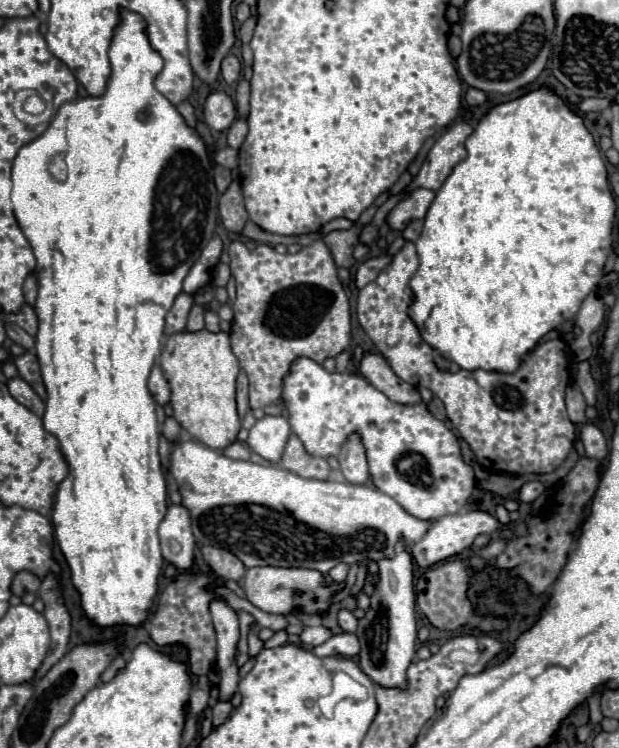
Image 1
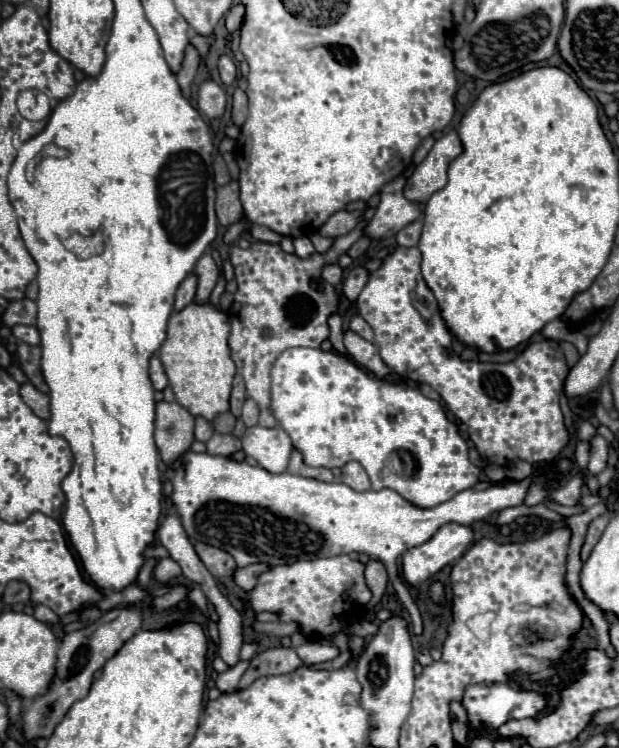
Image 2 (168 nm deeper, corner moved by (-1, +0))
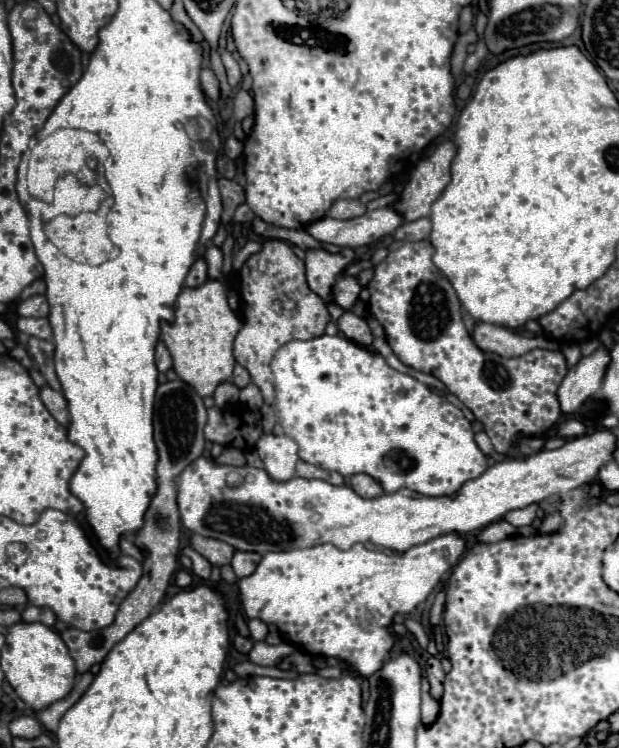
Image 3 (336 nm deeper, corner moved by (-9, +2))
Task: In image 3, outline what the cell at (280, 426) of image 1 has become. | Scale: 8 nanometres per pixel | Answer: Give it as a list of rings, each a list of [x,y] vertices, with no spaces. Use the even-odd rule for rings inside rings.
[[[263,433],[255,445],[261,461],[265,463],[265,471],[269,473],[271,479],[275,481],[287,481],[295,475],[295,463],[299,461],[299,455],[297,455],[297,443],[287,437],[287,435],[275,435],[275,433]]]

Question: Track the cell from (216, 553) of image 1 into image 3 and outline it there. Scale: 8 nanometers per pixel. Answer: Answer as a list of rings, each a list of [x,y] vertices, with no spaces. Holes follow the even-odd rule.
[[[193,535],[191,537],[191,547],[201,553],[211,565],[217,565],[217,567],[223,567],[223,565],[229,565],[231,563],[231,555],[235,555],[235,549],[223,541],[217,541],[217,539],[207,539],[207,537],[201,537],[201,535]]]

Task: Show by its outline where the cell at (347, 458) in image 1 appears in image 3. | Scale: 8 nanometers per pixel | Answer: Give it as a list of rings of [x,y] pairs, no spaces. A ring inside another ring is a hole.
[[[365,473],[353,475],[353,477],[351,477],[351,487],[353,487],[353,491],[355,491],[357,495],[367,497],[367,499],[379,497],[379,495],[383,493],[381,485],[379,485],[373,477],[369,477],[369,475],[365,475]]]

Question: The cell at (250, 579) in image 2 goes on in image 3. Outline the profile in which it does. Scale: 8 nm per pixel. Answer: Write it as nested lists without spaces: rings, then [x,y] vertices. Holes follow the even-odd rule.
[[[237,551],[233,555],[233,561],[231,561],[231,567],[235,571],[235,575],[239,579],[251,575],[251,571],[255,571],[255,567],[259,565],[259,559],[261,555],[259,553],[245,553],[245,551]]]

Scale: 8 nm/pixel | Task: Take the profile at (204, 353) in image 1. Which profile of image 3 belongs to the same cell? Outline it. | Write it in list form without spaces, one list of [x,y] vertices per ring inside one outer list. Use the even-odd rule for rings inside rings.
[[[209,279],[205,285],[201,285],[197,289],[183,287],[183,291],[175,303],[175,321],[161,325],[161,339],[173,357],[173,369],[179,375],[179,379],[185,381],[187,385],[191,385],[201,397],[211,397],[213,391],[217,389],[217,385],[231,381],[231,377],[233,377],[233,367],[235,367],[233,341],[235,341],[235,335],[239,333],[239,329],[241,329],[241,321],[227,305],[225,287],[221,285],[221,281]]]

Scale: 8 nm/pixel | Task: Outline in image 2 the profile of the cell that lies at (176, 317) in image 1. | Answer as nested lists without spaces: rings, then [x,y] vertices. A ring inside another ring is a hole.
[[[189,273],[175,293],[175,311],[189,305],[195,299],[195,291],[197,291],[197,275]]]

